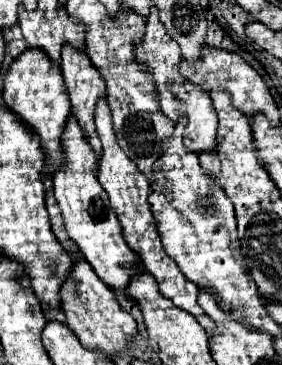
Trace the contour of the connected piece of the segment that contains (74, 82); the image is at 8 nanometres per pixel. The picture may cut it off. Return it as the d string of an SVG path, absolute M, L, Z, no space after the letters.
M64 46L62 50L60 68L64 76L66 94L72 104L72 114L78 120L78 126L86 134L86 140L94 148L96 156L100 158L102 146L94 126L94 108L96 108L96 102L106 94L104 80L92 68L92 62L86 58L86 54L70 46Z

